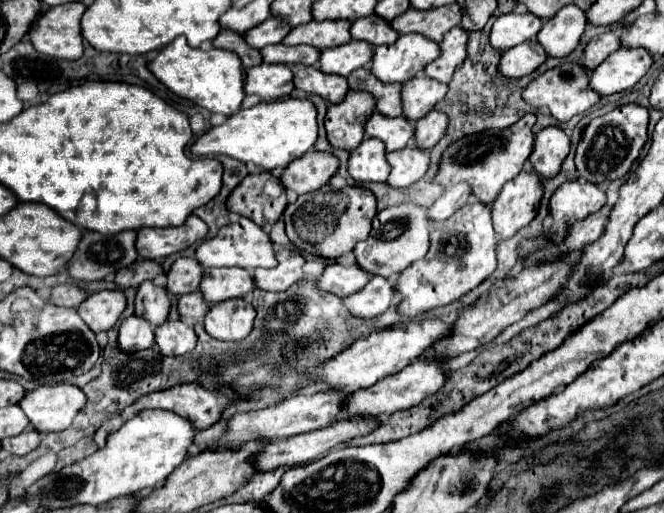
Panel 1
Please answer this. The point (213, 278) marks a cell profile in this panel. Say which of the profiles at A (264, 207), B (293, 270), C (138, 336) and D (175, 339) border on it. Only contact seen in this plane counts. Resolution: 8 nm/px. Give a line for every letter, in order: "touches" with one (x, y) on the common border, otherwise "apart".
A: apart
B: touches (253, 278)
C: apart
D: apart

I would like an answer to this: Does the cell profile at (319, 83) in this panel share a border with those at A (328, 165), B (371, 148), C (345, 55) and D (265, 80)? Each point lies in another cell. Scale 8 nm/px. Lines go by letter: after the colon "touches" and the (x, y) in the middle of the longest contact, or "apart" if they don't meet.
A: apart
B: apart
C: touches (331, 73)
D: touches (292, 77)

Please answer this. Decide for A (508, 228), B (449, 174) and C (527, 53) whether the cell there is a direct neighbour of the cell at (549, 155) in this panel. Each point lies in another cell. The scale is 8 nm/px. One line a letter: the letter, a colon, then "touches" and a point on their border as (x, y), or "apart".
A: touches (538, 173)
B: touches (533, 146)
C: apart

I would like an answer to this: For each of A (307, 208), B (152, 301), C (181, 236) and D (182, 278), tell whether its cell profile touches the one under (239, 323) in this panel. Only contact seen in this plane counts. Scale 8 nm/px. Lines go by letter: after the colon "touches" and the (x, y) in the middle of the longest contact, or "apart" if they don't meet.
A: apart
B: apart
C: apart
D: apart

